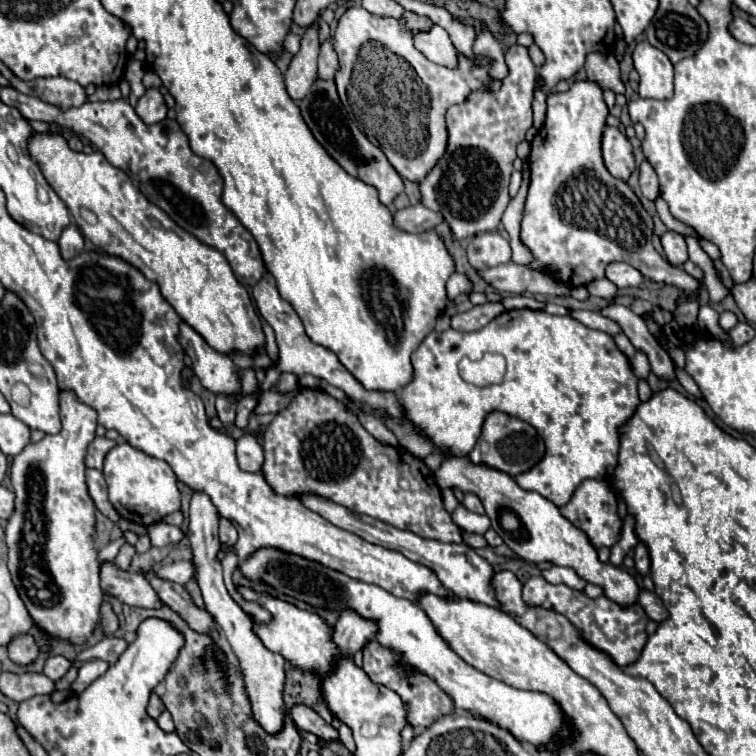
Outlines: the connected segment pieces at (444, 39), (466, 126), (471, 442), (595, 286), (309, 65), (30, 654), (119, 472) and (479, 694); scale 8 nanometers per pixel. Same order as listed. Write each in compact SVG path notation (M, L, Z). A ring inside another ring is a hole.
M433 24L429 30L413 32L413 44L419 52L423 52L425 58L429 58L435 64L441 64L445 68L459 66L457 48L453 46L447 30L439 24Z
M517 44L509 48L505 62L509 66L509 74L503 78L497 92L475 90L463 104L455 104L447 110L447 150L423 182L419 182L421 204L445 218L455 240L497 230L511 200L507 188L513 172L513 160L517 158L515 148L525 140L525 132L533 126L531 102L537 68L529 58L527 48Z
M507 310L491 320L477 332L457 332L453 328L443 332L431 332L421 346L413 352L415 378L405 386L397 400L405 410L405 416L423 430L441 450L455 454L469 454L475 446L485 416L493 410L511 414L519 420L529 422L545 442L545 456L535 468L515 476L515 482L525 488L539 492L555 506L567 504L575 488L587 478L601 480L607 476L607 466L617 464L621 434L619 430L631 420L637 406L637 378L631 372L627 356L615 346L613 338L601 330L591 330L569 316L551 316L541 310ZM475 352L499 352L507 360L507 372L503 384L479 388L461 380L457 364L463 356Z
M603 278L603 280L593 280L587 290L593 294L593 296L601 296L605 300L613 300L617 296L617 286L611 284L611 280Z
M309 26L303 34L301 50L293 56L289 70L285 74L285 88L293 100L303 100L311 90L311 84L317 78L317 56L319 56L319 38L317 28Z
M19 636L9 644L9 658L19 666L33 664L37 656L39 656L39 648L31 636Z
M127 442L117 444L109 450L109 454L105 456L103 474L109 486L109 500L121 518L151 526L181 508L181 492L177 488L177 476L171 466L129 446Z
M275 548L257 550L253 556L243 560L239 564L239 568L247 578L263 580L269 586L273 586L275 590L279 590L281 594L293 596L297 600L311 604L311 606L321 606L321 608L329 608L329 610L353 608L363 618L377 620L379 622L377 640L381 646L391 648L397 656L403 656L407 664L411 664L419 672L431 676L439 684L439 688L453 698L457 708L467 710L479 718L497 722L501 728L509 730L519 742L527 742L531 746L543 744L549 750L555 750L561 740L569 738L571 728L565 722L559 706L555 704L555 700L551 696L547 696L543 692L517 690L517 688L513 688L501 680L495 680L495 678L475 670L473 666L469 666L435 632L431 620L415 602L397 598L375 584L365 584L365 582L353 580L337 570L325 568L317 562L311 562L311 560L295 556L295 554L285 554Z

